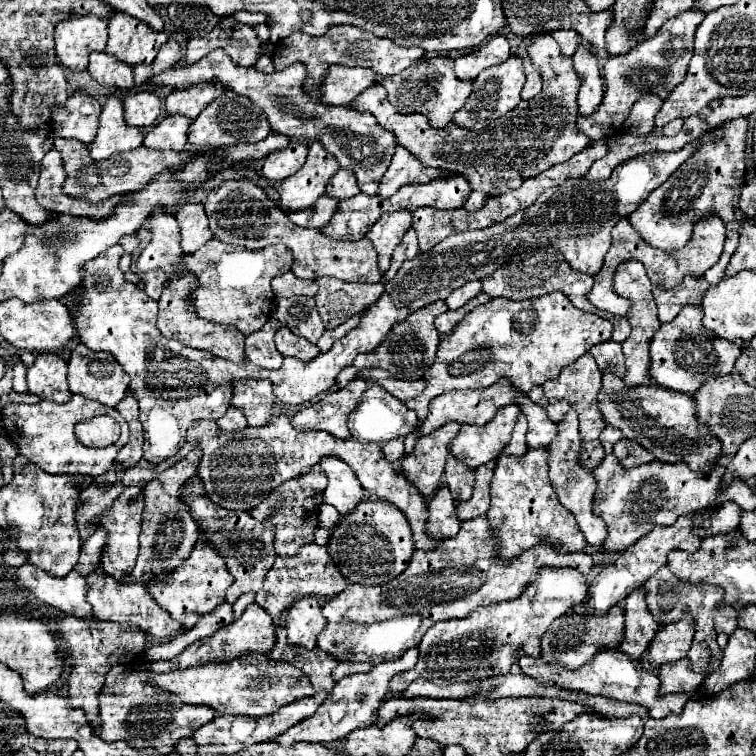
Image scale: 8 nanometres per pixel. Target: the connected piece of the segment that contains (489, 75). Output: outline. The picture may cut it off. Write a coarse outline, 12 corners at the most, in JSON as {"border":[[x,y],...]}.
{"border":[[522,59],[484,69],[452,123],[478,131],[520,103]]}

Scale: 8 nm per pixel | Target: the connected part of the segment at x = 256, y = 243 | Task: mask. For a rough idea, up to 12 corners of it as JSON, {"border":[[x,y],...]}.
{"border":[[252,185],[208,193],[210,231],[250,251],[284,243],[300,279],[378,283],[366,237],[292,225]]}

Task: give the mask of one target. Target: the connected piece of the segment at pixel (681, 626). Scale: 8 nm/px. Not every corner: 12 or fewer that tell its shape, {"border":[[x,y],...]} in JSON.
{"border":[[692,623],[666,625],[650,643],[650,667],[680,661],[692,647]]}

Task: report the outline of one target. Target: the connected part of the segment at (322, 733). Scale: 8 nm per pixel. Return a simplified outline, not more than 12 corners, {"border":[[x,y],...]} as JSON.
{"border":[[418,649],[340,679],[274,743],[332,743],[374,725],[390,679]]}

